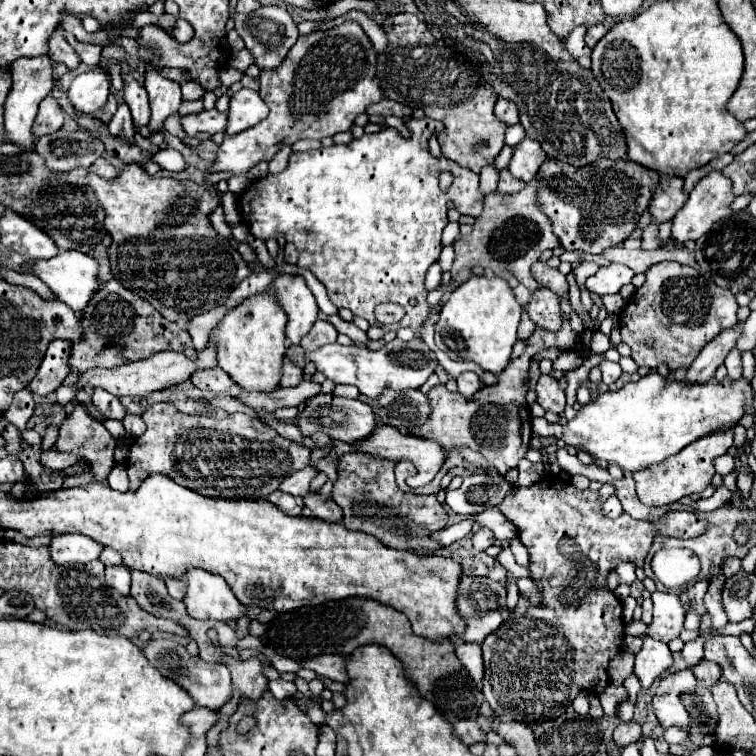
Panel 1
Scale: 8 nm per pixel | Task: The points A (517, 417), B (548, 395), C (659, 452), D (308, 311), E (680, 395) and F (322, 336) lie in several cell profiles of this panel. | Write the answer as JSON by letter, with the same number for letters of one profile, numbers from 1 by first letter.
{"A":1,"B":2,"C":3,"D":4,"E":3,"F":5}

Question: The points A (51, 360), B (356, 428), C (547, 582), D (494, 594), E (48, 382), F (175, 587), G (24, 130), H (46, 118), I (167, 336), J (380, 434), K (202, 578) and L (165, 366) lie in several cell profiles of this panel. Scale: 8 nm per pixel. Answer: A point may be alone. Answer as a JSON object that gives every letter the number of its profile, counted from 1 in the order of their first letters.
{"A":1,"B":2,"C":3,"D":4,"E":1,"F":5,"G":6,"H":7,"I":8,"J":9,"K":10,"L":11}

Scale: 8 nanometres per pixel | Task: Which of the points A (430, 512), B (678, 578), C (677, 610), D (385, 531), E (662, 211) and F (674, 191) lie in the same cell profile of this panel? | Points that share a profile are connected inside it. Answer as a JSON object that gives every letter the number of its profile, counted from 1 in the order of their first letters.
{"A":1,"B":2,"C":3,"D":1,"E":4,"F":4}

